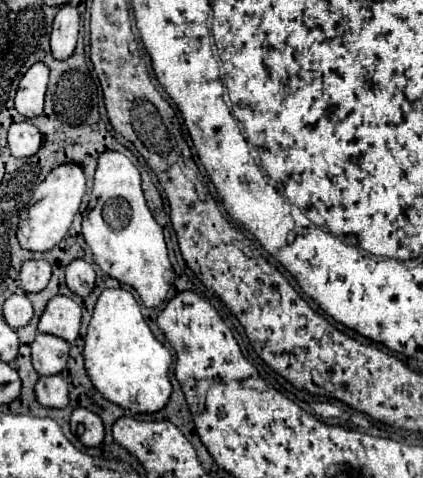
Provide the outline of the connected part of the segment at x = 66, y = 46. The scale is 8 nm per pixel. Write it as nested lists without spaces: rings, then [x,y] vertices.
[[[65,4],[59,8],[51,30],[51,52],[55,60],[67,60],[73,54],[77,34],[79,34],[79,12],[73,6]]]

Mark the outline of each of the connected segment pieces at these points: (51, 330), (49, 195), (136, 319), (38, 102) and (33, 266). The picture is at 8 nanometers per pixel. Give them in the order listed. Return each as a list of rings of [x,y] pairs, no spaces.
[[[55,296],[47,302],[37,330],[43,334],[59,336],[67,342],[73,342],[79,334],[81,308],[69,296]]]
[[[77,164],[55,166],[41,182],[41,186],[35,190],[31,202],[19,216],[19,228],[17,228],[19,244],[25,250],[33,250],[33,252],[47,252],[49,248],[59,244],[61,238],[67,234],[75,214],[79,212],[85,188],[87,188],[85,174]]]
[[[107,288],[101,292],[87,328],[83,360],[93,386],[109,402],[119,404],[133,414],[157,412],[171,396],[171,382],[167,376],[171,354],[145,324],[133,294],[123,288]]]
[[[37,62],[27,70],[15,94],[15,110],[19,114],[23,114],[25,118],[33,118],[43,112],[47,80],[49,80],[49,68],[45,68],[45,64]]]
[[[27,260],[21,266],[21,290],[23,292],[41,292],[51,278],[51,268],[45,260]]]

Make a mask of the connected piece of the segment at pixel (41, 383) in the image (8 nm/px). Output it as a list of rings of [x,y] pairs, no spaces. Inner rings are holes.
[[[39,376],[35,384],[35,396],[41,406],[65,408],[69,404],[67,382],[61,376]]]

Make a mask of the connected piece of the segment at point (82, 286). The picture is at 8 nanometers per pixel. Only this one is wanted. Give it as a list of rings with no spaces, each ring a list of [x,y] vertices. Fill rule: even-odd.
[[[73,260],[67,268],[65,268],[65,280],[71,292],[79,294],[79,296],[89,296],[95,284],[95,270],[89,262],[85,260]]]

